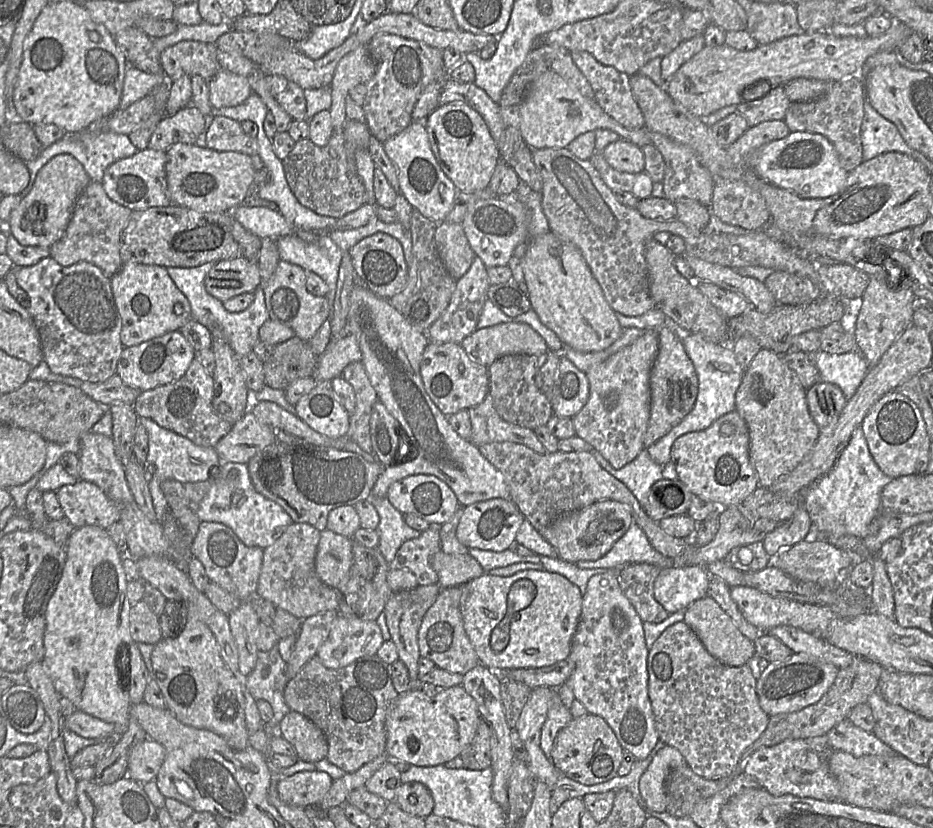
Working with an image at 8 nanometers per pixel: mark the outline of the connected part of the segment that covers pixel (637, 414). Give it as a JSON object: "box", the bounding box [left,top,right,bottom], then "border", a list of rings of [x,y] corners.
{"box":[572,329,659,469],"border":[[[644,329],[645,333],[639,336],[632,344],[626,346],[625,348],[619,350],[604,362],[600,363],[592,367],[590,370],[585,372],[588,381],[589,381],[589,397],[586,404],[583,408],[574,416],[572,417],[572,422],[575,428],[576,436],[582,438],[584,441],[589,443],[596,452],[598,452],[606,461],[614,469],[621,469],[630,462],[632,462],[639,453],[644,449],[643,446],[643,437],[647,430],[649,417],[650,417],[650,404],[651,404],[651,396],[650,396],[650,385],[649,385],[649,378],[652,366],[658,354],[658,331],[659,329]]]}

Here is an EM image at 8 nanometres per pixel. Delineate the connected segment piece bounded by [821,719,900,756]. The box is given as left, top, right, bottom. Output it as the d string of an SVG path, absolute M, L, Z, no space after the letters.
M848 719L837 724L825 736L821 737L826 737L833 750L847 752L854 756L900 755L878 739L872 732L862 730Z

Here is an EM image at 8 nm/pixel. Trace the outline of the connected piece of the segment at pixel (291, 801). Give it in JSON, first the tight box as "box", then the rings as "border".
{"box":[275,771,333,807],"border":[[[300,771],[288,777],[278,777],[275,786],[279,798],[288,805],[316,807],[327,794],[333,778],[326,772]]]}

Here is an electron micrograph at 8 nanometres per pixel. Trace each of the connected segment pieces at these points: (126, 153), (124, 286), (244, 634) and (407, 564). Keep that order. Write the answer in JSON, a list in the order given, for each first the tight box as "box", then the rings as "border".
[{"box":[23,126,137,195],"border":[[[92,126],[83,132],[65,134],[60,141],[48,147],[43,147],[36,159],[27,162],[30,180],[29,184],[23,192],[23,195],[27,194],[31,190],[36,175],[40,169],[56,155],[70,154],[82,164],[91,181],[101,182],[105,170],[111,164],[120,159],[131,157],[137,151],[137,148],[131,143],[128,135],[118,134],[110,131],[98,131],[96,126]]]},{"box":[110,263,192,347],"border":[[[124,263],[110,279],[115,305],[121,318],[120,339],[124,347],[132,347],[179,330],[192,319],[191,305],[177,288],[167,269],[162,266]]]},{"box":[228,601,259,677],"border":[[[242,601],[240,606],[228,615],[229,625],[238,649],[238,673],[247,677],[254,669],[258,658],[257,630],[259,618],[250,604]]]},{"box":[388,524,441,586],"border":[[[430,524],[417,538],[405,541],[388,564],[390,570],[408,569],[422,586],[437,583],[438,575],[431,565],[431,558],[441,550],[440,526]]]}]

